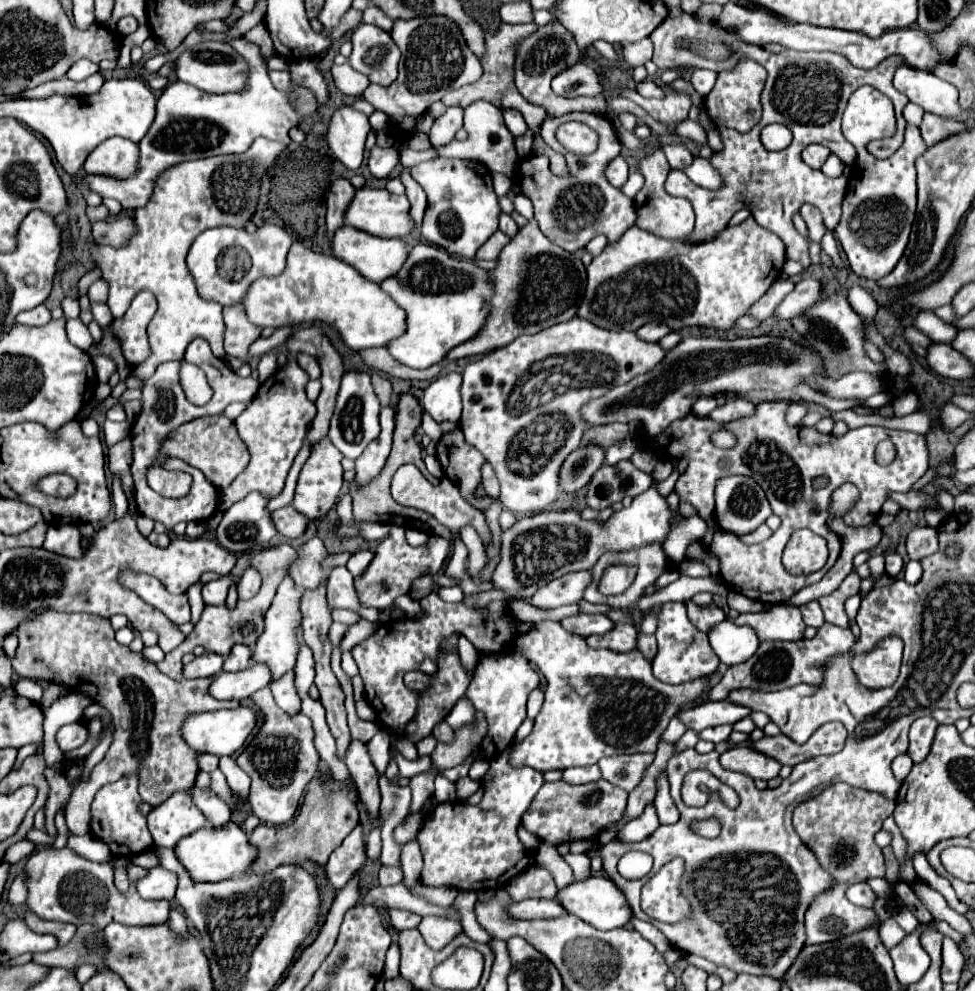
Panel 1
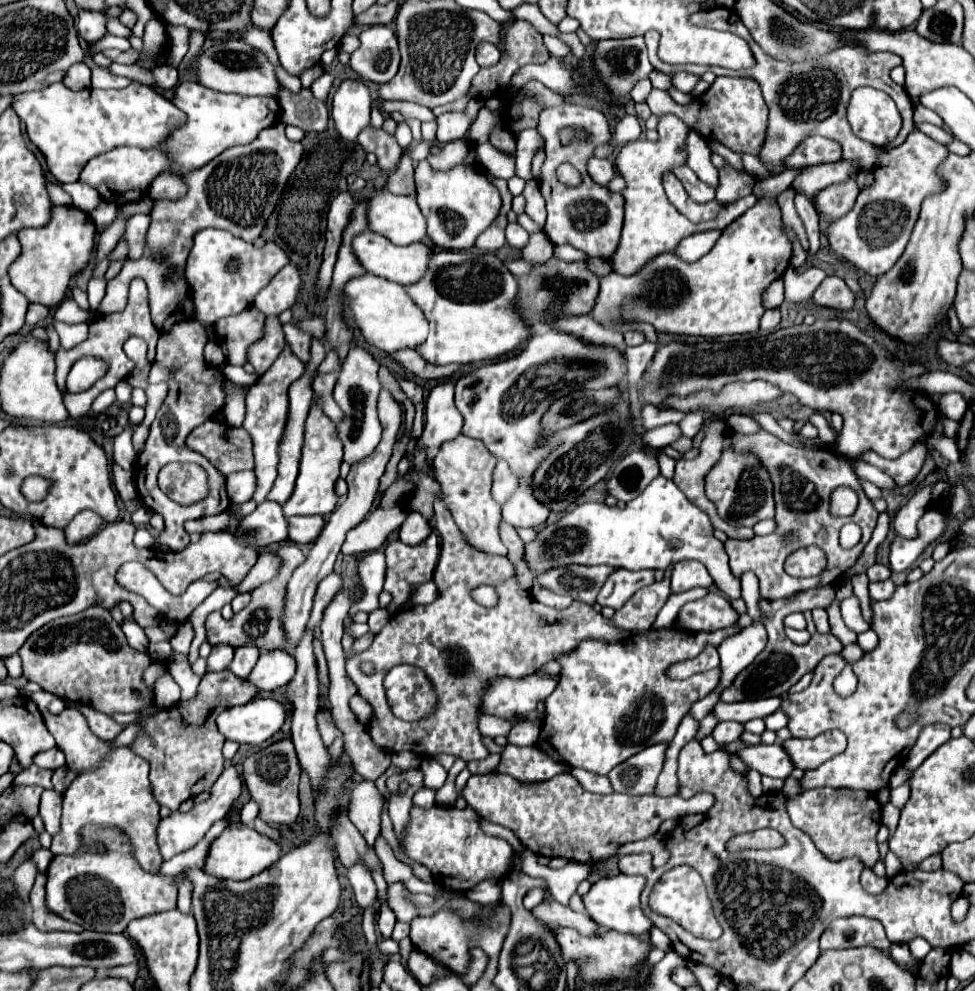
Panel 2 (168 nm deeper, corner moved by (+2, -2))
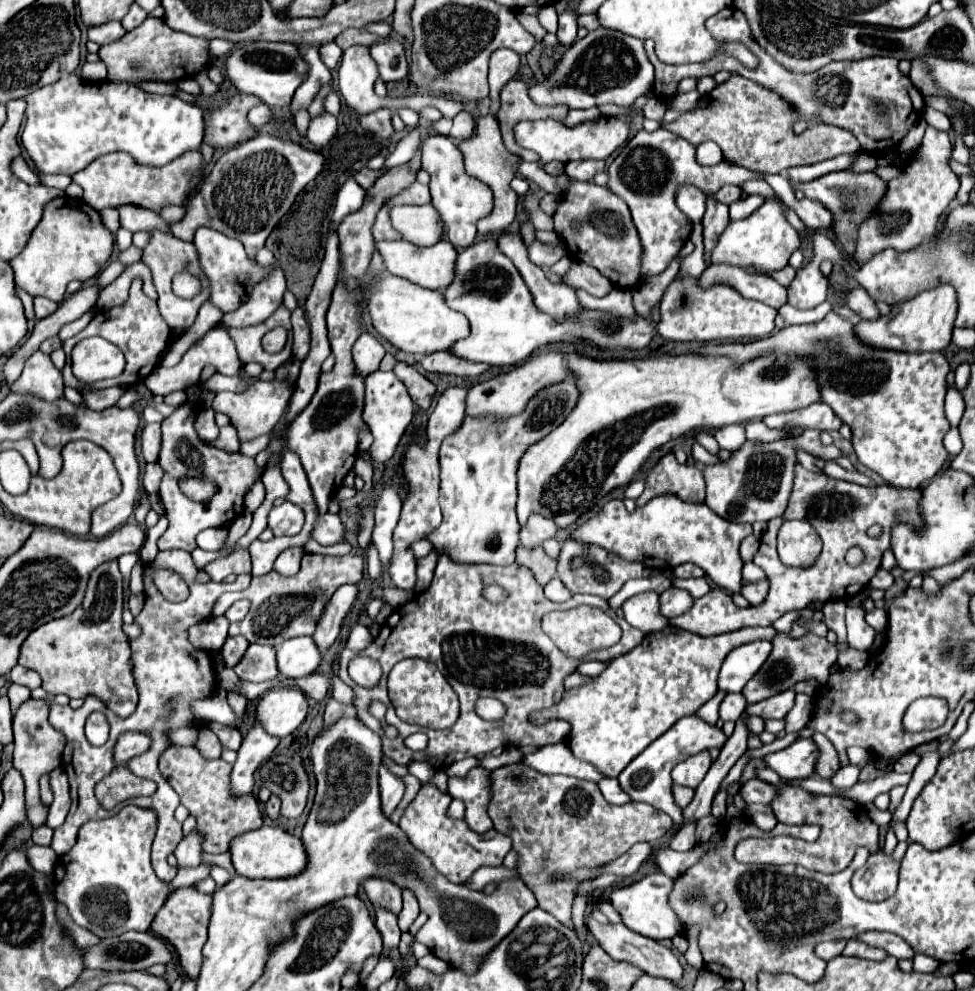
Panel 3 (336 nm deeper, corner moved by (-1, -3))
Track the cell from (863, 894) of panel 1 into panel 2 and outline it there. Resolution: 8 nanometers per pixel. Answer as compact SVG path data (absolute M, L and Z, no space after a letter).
M863 870L863 874L861 874L861 886L867 894L881 894L885 890L887 882L889 880L885 876L879 878L873 874L873 870Z

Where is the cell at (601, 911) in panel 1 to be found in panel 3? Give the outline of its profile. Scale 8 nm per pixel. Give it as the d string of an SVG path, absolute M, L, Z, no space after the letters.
M654 873L628 887L612 891L610 899L612 899L614 907L620 911L626 927L630 927L632 931L646 935L650 939L662 941L662 939L672 939L674 935L682 933L680 917L674 913L674 909L668 903L668 895L670 895L672 887L674 887L674 879L666 877L664 873Z

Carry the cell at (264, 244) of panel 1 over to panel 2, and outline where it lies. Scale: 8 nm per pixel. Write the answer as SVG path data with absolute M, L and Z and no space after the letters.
M207 228L195 236L195 244L187 258L185 278L191 286L193 302L195 302L195 318L199 322L217 322L217 318L233 316L253 304L257 292L271 282L271 278L289 264L289 256L285 250L267 242L261 248L229 234L227 230Z

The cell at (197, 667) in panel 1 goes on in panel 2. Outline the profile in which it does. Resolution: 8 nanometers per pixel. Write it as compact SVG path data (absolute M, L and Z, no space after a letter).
M227 644L213 646L209 658L207 658L207 672L221 672L225 670L233 660L233 648Z

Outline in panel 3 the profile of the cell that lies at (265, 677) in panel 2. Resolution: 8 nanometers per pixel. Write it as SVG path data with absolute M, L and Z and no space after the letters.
M294 637L278 647L280 677L306 677L312 675L322 661L322 653L312 637Z

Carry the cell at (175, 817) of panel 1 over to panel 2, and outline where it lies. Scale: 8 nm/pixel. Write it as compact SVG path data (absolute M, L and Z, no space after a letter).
M231 766L231 768L227 768L227 780L217 780L217 782L213 784L213 788L211 788L211 798L209 798L207 802L195 804L189 812L179 812L179 810L175 810L175 812L171 812L171 816L163 818L163 820L159 822L159 826L157 826L157 844L159 844L159 850L161 850L163 860L169 860L169 858L173 858L175 854L193 848L193 846L207 834L207 830L211 828L211 824L217 822L219 818L223 818L223 816L229 812L233 800L235 800L239 794L241 794L241 778L239 778L237 770Z

